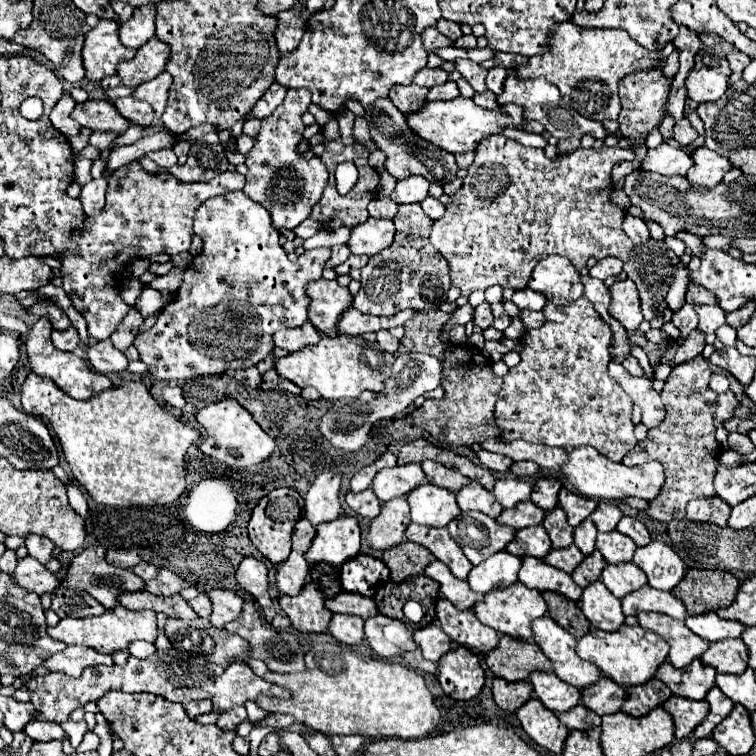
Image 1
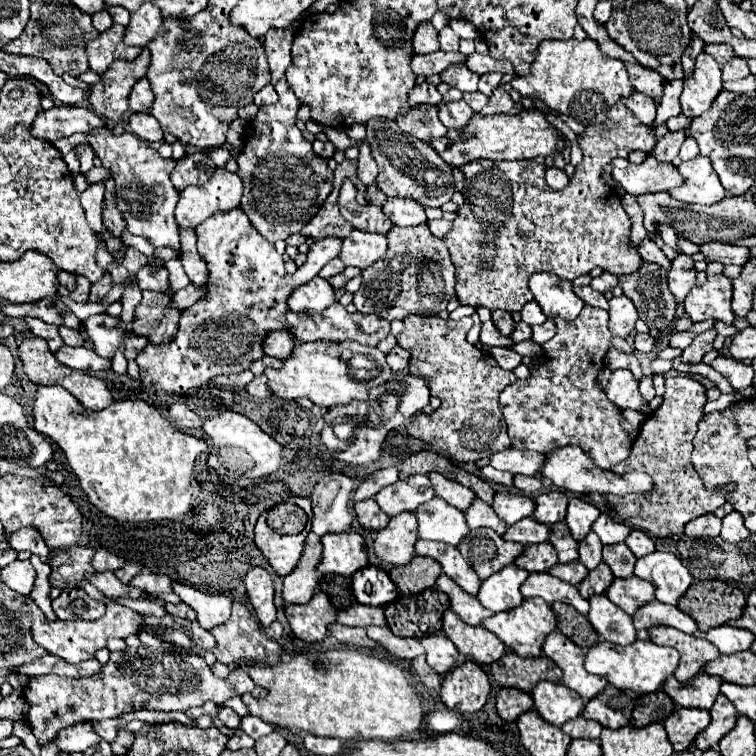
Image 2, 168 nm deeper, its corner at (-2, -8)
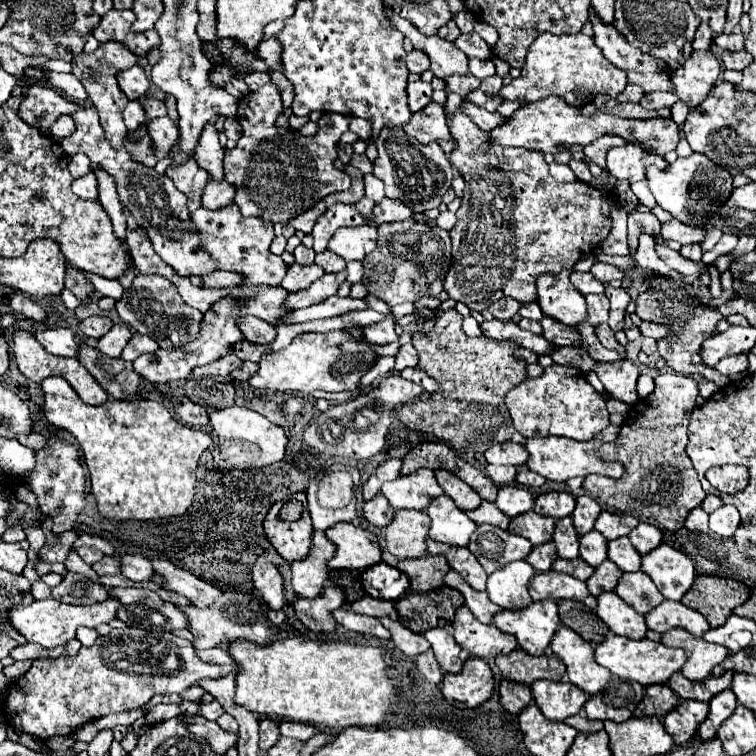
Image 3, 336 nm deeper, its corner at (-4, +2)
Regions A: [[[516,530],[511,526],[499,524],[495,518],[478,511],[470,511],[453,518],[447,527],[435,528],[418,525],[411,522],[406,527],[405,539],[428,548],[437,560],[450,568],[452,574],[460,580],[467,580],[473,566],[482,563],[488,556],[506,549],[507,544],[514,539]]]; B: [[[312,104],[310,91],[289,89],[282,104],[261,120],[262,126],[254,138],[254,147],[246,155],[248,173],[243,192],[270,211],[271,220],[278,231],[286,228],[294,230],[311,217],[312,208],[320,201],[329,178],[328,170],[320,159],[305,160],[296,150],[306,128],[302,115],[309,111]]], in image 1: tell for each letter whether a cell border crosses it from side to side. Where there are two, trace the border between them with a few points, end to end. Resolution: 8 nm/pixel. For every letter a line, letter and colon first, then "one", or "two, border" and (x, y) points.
A: two, border (447, 527), (449, 536), (473, 565)
B: one

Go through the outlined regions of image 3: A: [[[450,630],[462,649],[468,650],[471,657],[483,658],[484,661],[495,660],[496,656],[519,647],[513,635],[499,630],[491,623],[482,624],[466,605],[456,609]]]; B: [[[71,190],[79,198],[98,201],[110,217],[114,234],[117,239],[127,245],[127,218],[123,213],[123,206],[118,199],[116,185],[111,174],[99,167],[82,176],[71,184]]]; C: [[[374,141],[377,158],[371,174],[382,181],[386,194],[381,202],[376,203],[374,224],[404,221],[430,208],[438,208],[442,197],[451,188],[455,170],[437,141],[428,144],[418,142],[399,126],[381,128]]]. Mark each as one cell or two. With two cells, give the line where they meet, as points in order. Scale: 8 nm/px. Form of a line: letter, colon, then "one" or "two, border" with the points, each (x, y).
A: one
B: two, border (93, 171), (98, 183), (97, 200)
C: two, border (386, 197), (396, 197), (416, 213)

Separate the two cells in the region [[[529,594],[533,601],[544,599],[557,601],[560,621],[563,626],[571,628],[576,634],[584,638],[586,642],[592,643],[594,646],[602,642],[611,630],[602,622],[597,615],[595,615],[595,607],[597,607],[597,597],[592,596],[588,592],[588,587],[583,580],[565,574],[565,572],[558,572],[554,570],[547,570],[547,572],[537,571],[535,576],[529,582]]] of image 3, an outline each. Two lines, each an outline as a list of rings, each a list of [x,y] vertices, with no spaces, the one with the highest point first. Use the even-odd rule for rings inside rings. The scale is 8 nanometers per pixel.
[[[537,571],[535,576],[530,579],[529,594],[533,601],[567,599],[582,602],[583,606],[593,611],[597,607],[597,597],[588,592],[586,583],[570,574],[565,574],[565,572]]]
[[[562,599],[557,601],[557,605],[562,625],[574,630],[586,642],[598,645],[611,633],[608,626],[595,615],[595,611],[583,606],[582,602]]]

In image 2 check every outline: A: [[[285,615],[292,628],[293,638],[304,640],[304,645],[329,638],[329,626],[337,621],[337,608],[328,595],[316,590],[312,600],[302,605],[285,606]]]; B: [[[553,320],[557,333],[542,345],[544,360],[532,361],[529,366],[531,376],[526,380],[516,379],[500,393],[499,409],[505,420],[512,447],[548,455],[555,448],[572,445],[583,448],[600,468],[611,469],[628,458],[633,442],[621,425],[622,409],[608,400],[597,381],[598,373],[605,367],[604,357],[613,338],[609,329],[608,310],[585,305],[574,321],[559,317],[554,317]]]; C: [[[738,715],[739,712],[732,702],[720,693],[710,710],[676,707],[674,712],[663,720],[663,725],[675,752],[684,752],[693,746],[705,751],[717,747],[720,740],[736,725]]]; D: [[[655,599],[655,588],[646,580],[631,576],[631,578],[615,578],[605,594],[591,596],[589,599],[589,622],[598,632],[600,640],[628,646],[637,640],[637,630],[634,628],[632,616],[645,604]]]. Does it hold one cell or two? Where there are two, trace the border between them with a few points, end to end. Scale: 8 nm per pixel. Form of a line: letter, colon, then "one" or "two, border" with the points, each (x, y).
A: one
B: one
C: two, border (709, 710), (709, 722), (694, 738), (694, 745)
D: two, border (604, 594), (618, 606), (631, 617)

